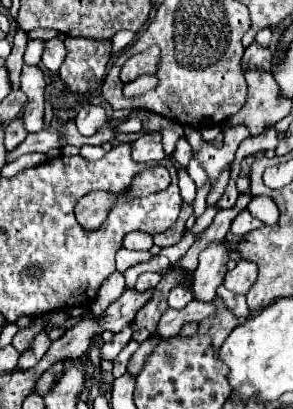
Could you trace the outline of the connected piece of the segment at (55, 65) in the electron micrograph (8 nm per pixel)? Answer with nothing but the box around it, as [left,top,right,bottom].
[41,39,67,73]

